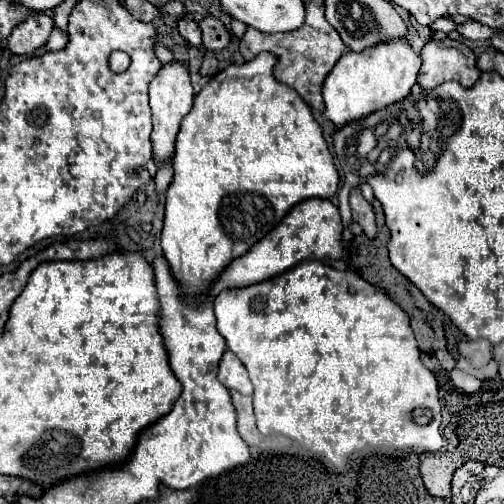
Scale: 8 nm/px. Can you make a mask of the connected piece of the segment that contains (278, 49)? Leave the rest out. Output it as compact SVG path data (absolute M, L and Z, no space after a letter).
M324 7L322 9L308 9L306 11L306 21L300 29L292 33L260 33L256 29L246 29L244 37L240 39L240 53L246 61L256 57L258 53L268 51L276 55L276 65L274 65L274 77L294 89L316 113L324 113L324 99L320 95L322 83L330 69L336 65L336 61L342 57L342 53L348 51L336 29L326 21L324 17Z

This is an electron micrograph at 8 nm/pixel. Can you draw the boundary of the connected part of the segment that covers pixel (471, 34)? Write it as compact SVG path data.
M464 21L464 23L456 25L456 31L458 31L464 39L470 39L470 41L488 39L488 37L492 37L492 33L496 33L494 29L488 29L486 25L480 27L476 21Z

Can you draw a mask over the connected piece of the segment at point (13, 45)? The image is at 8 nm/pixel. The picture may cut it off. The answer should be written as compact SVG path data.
M32 13L18 23L6 39L6 49L16 55L32 55L36 49L46 45L54 21L46 13Z

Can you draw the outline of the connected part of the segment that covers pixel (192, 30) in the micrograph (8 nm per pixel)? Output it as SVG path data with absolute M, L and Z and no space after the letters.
M178 19L178 33L182 35L182 39L186 39L190 45L194 47L200 47L202 45L202 33L200 33L200 27L192 21L192 19Z

